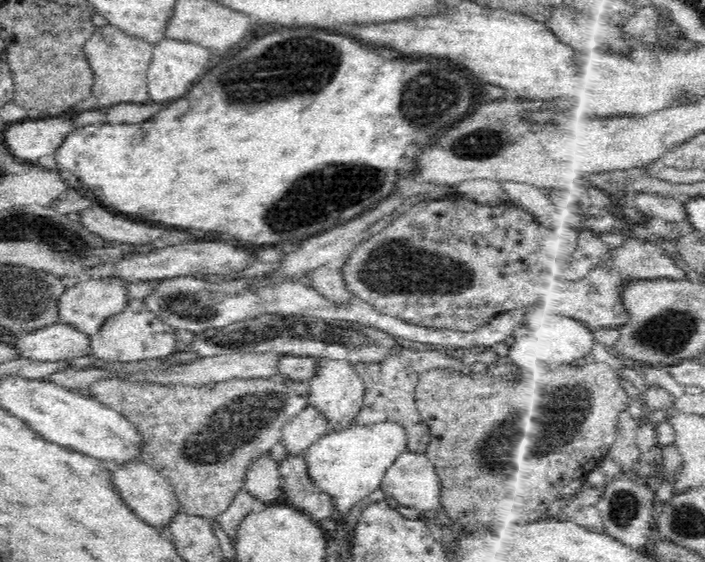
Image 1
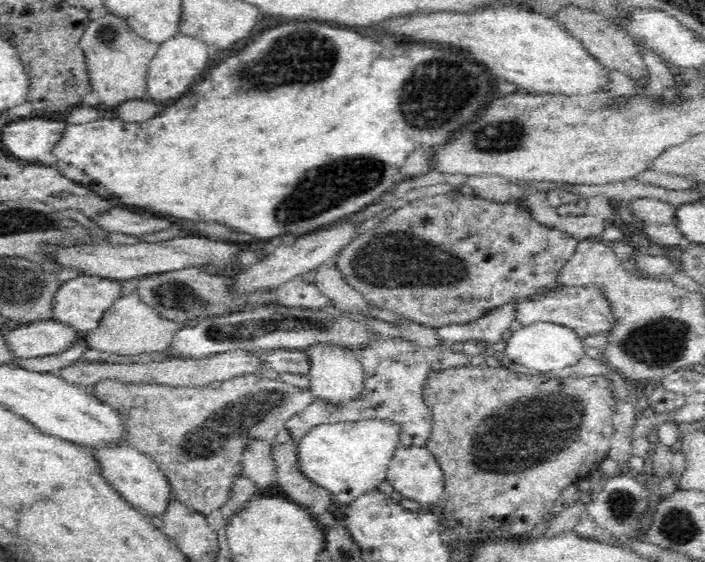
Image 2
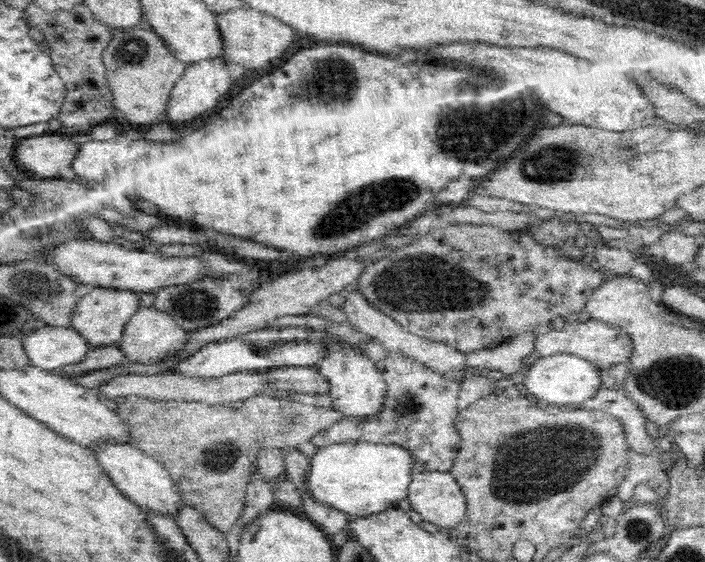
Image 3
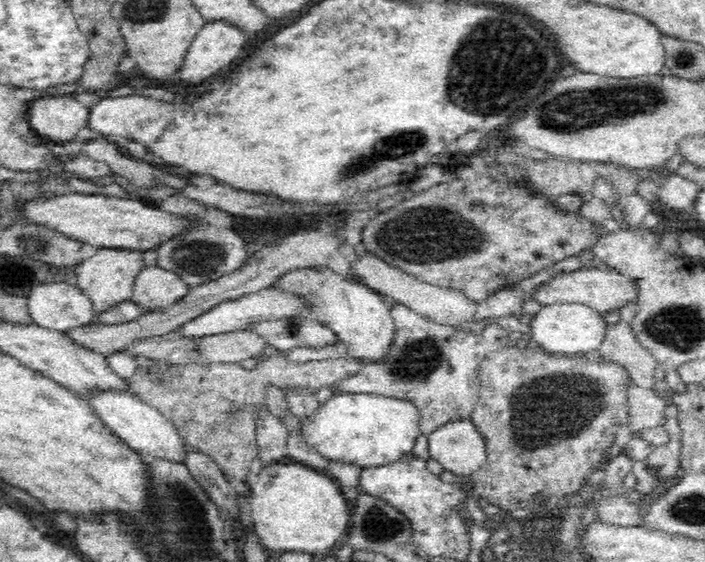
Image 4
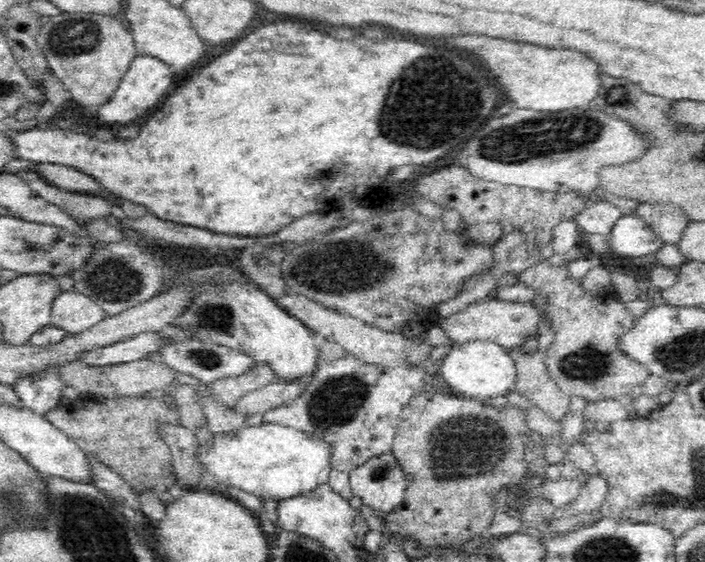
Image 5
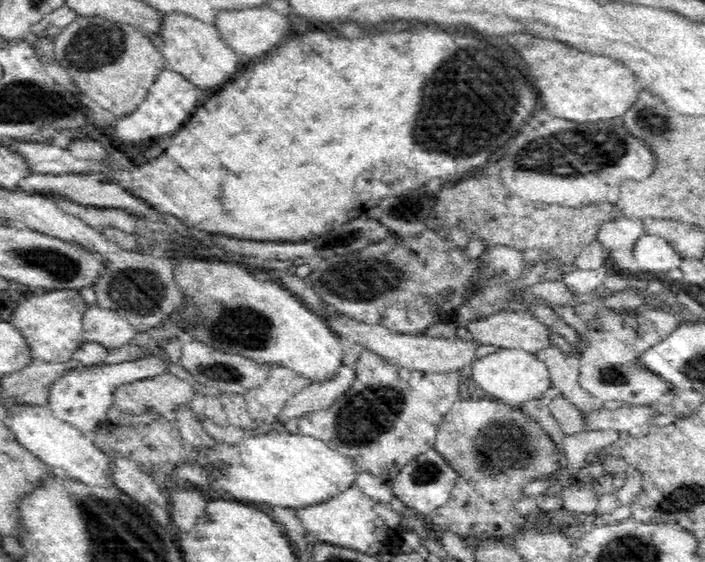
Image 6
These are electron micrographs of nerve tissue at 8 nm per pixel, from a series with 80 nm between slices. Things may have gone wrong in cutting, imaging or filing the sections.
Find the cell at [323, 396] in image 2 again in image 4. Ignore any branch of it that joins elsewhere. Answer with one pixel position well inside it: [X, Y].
[365, 325]

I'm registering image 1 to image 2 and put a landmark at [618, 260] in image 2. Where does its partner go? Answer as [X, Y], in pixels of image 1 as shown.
[619, 254]

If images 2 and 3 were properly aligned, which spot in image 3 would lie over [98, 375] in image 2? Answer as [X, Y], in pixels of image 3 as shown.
[122, 385]

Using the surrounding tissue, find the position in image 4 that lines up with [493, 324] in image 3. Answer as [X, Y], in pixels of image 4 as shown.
[504, 273]

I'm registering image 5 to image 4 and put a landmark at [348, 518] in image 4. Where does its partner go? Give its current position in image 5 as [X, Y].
[270, 550]

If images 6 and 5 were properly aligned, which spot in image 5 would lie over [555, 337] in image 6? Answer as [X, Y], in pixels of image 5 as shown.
[520, 329]

